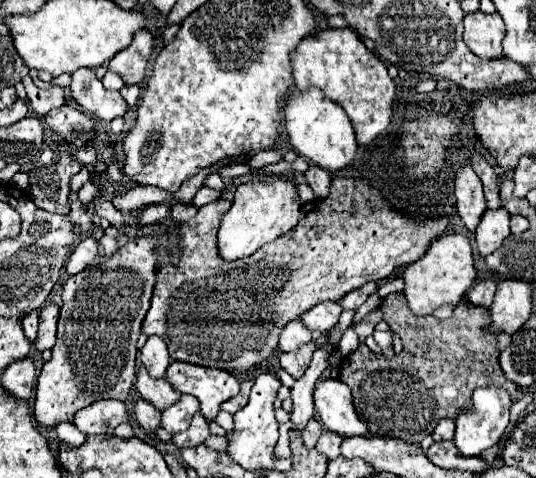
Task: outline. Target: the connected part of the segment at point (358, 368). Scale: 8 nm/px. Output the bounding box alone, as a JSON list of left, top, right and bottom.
[339,294,519,444]

